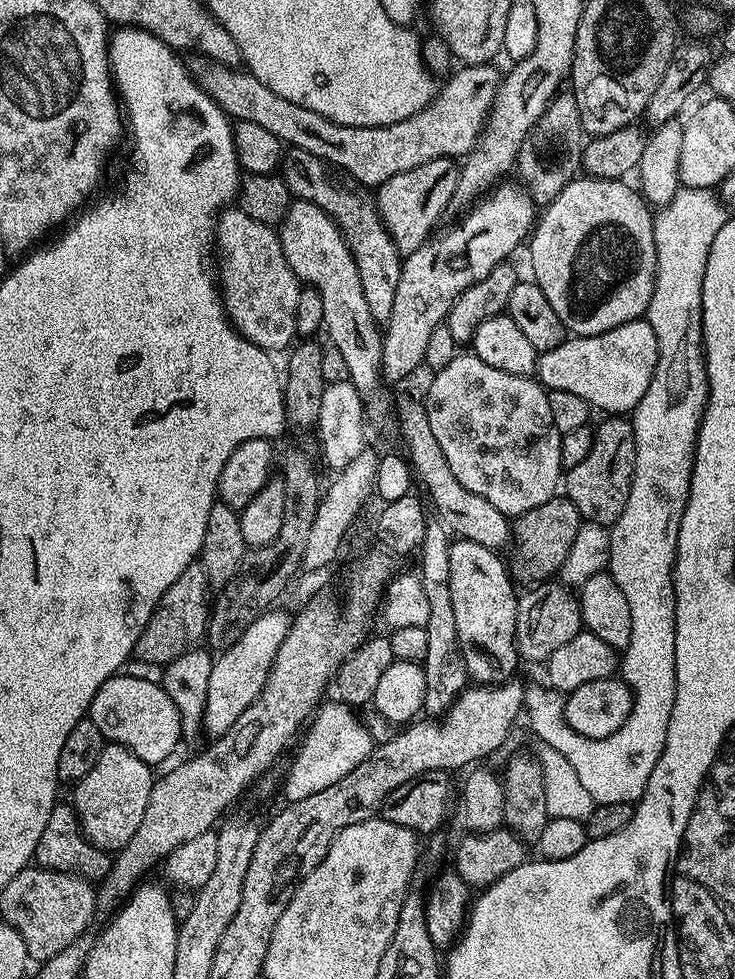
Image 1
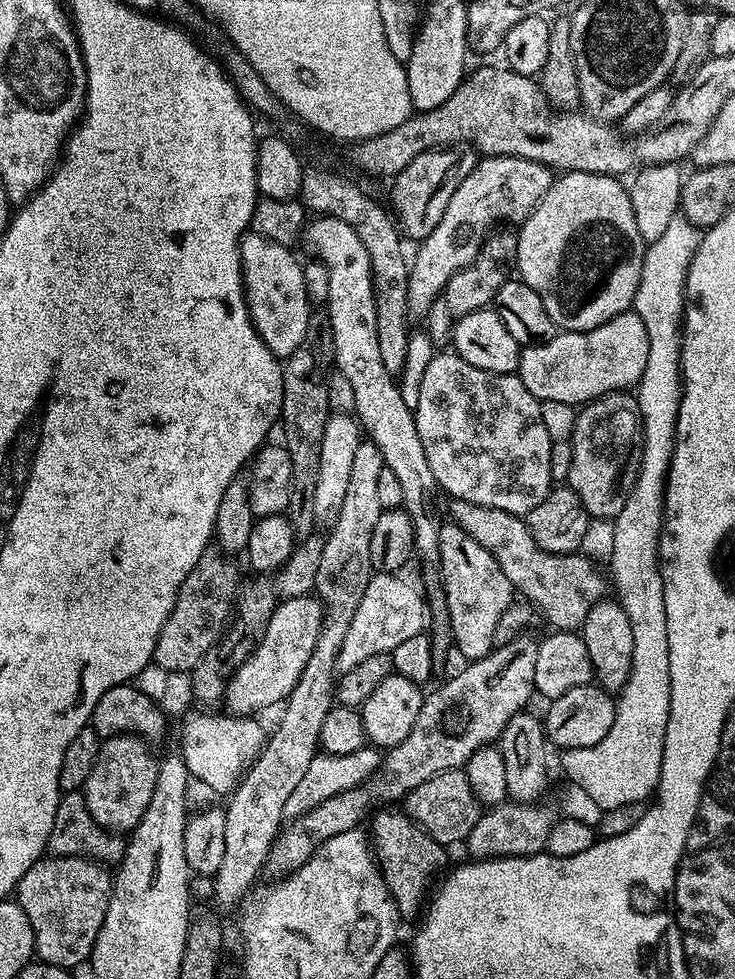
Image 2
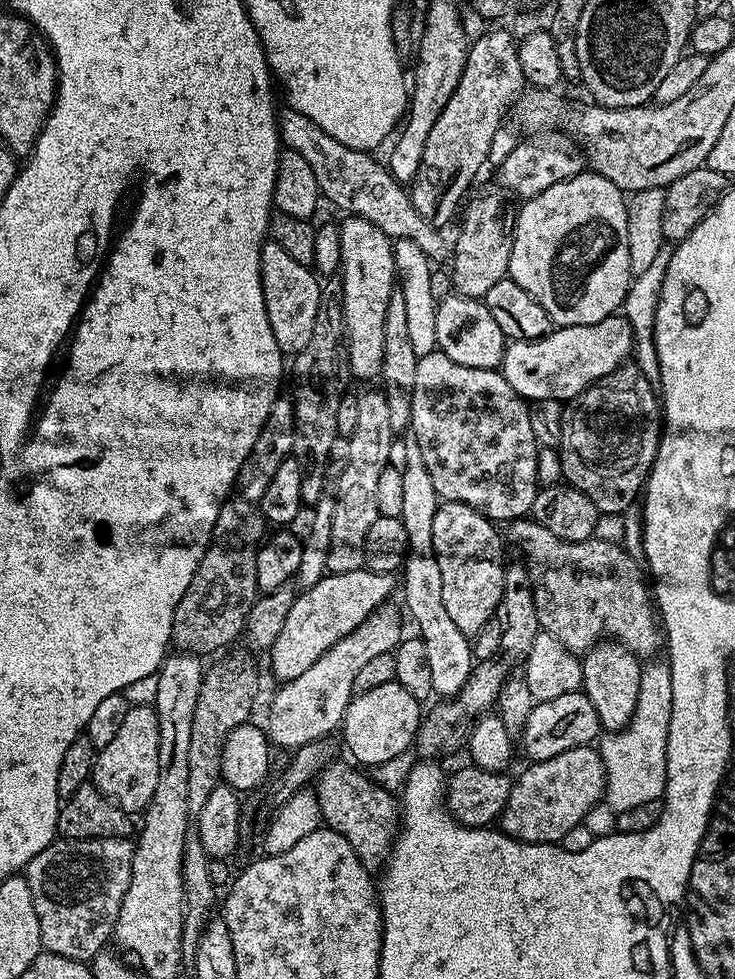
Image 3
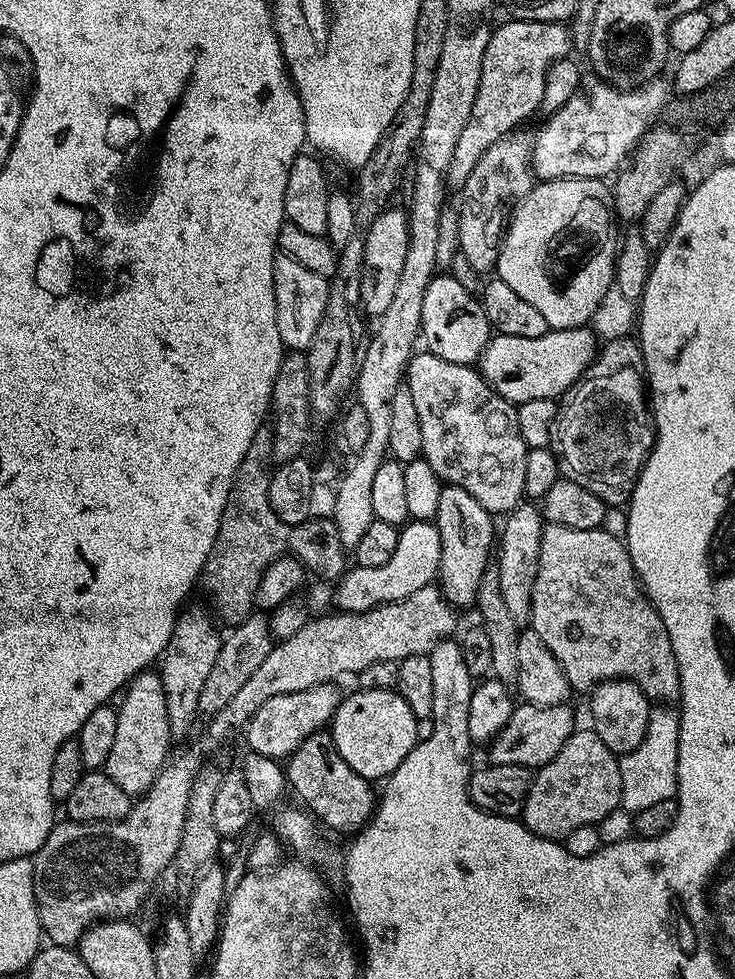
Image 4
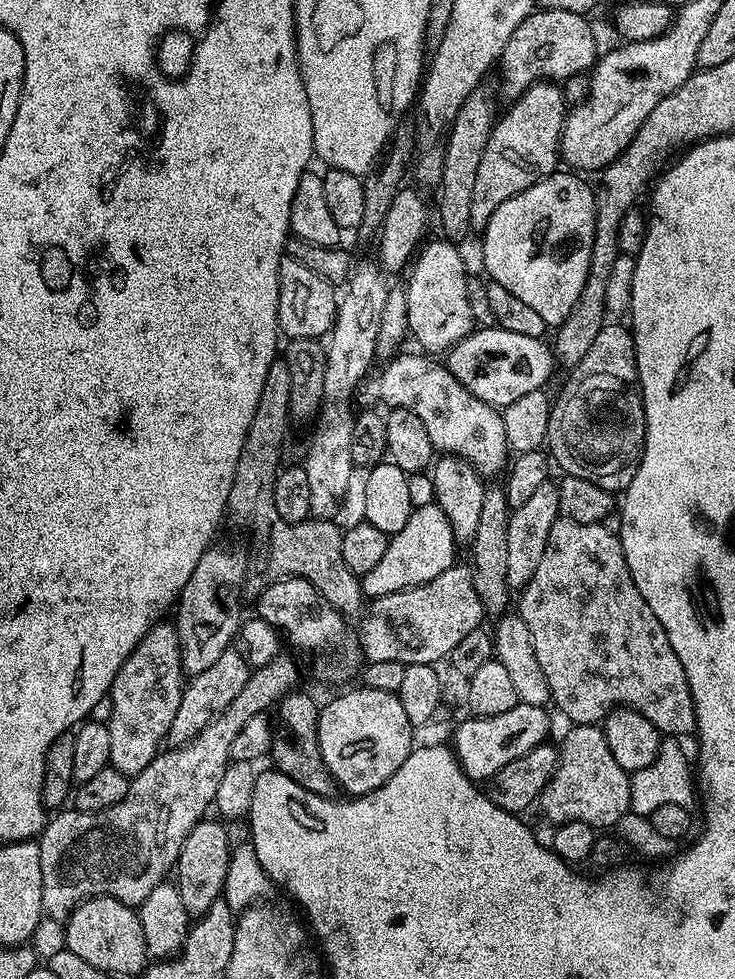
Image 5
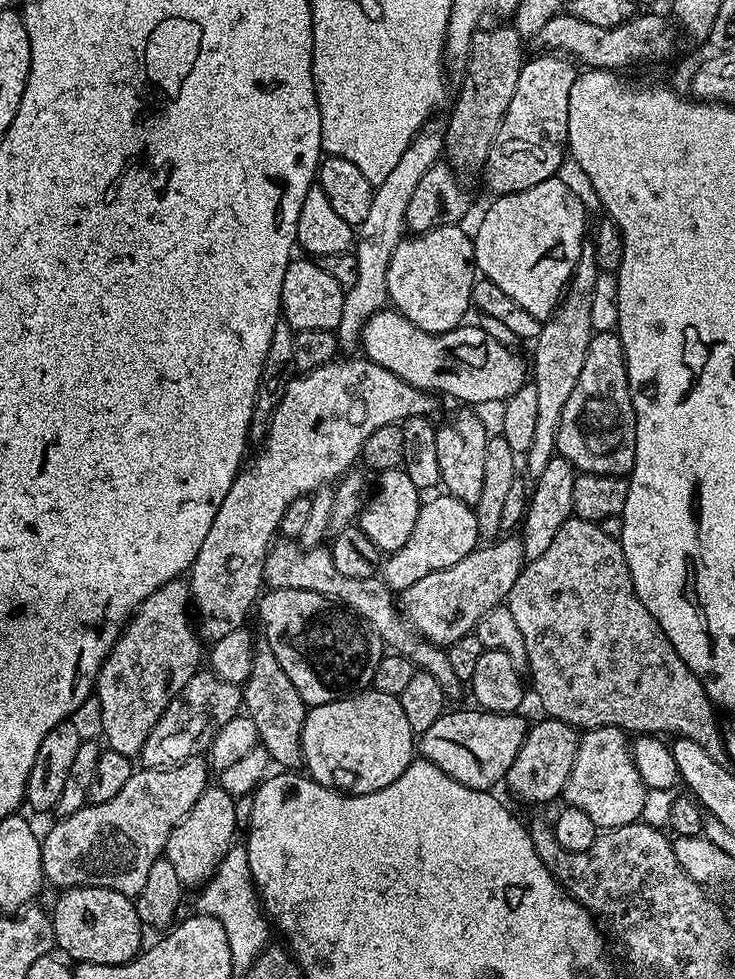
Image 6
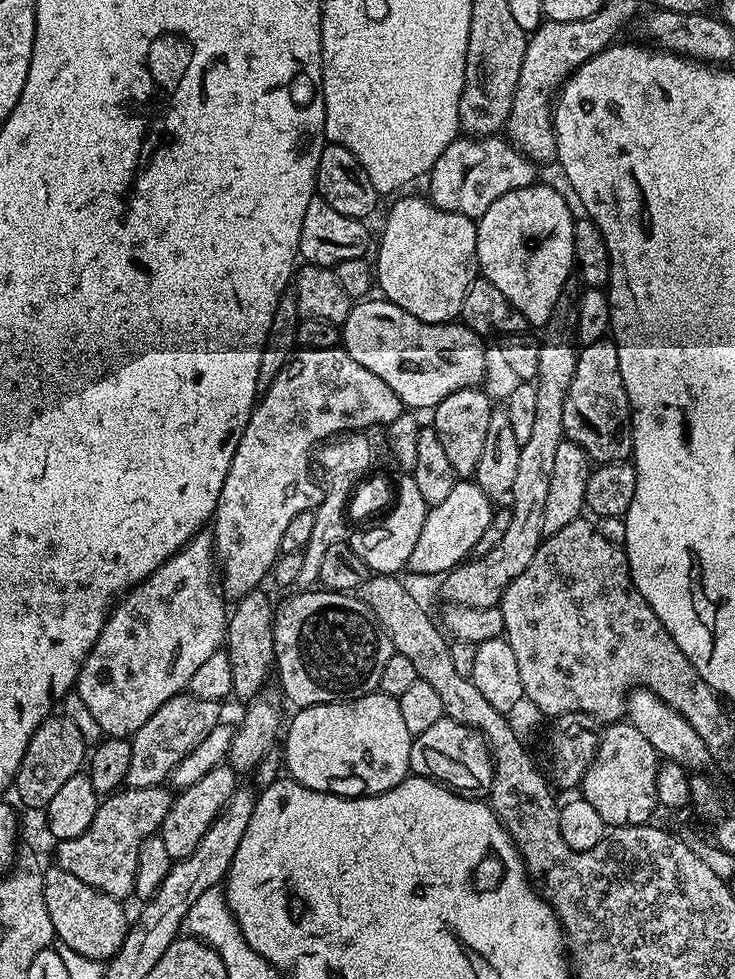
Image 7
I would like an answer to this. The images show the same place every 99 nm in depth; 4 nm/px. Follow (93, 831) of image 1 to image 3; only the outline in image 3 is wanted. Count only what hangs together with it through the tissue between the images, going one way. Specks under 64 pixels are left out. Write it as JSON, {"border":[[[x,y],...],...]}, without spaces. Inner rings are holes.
{"border":[[[147,704],[129,707],[122,726],[118,726],[118,734],[109,745],[97,751],[91,783],[122,810],[129,814],[143,813],[158,787],[158,718],[155,707]]]}

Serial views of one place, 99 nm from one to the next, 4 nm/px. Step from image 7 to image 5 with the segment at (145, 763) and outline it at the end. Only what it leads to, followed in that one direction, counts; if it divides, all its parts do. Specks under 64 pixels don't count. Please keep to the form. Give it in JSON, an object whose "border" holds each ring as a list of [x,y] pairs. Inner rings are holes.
{"border":[[[229,650],[214,662],[214,666],[206,666],[202,674],[191,677],[185,683],[182,702],[178,702],[178,710],[174,710],[174,722],[170,722],[166,740],[169,745],[188,744],[210,726],[230,705],[238,693],[244,689],[250,675],[250,665],[239,651]]]}

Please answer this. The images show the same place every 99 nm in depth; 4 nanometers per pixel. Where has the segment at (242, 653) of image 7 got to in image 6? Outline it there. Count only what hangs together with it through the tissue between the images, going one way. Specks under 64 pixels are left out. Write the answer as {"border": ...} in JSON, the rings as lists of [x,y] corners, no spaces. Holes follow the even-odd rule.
{"border":[[[260,642],[255,645],[248,680],[242,686],[242,708],[254,722],[259,747],[268,751],[268,759],[273,765],[284,770],[296,770],[301,767],[300,725],[303,724],[308,708],[302,694],[294,690],[294,682],[286,678],[286,670],[278,666],[278,658],[270,646]]]}

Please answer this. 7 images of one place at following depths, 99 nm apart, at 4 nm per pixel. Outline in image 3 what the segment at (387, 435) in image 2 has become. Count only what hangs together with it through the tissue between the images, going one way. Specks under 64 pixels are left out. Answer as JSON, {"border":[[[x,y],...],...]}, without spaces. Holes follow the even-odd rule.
{"border":[[[351,214],[343,217],[340,224],[342,238],[342,279],[344,282],[344,326],[346,329],[346,347],[348,349],[348,367],[351,375],[364,382],[372,382],[381,373],[380,366],[384,362],[384,327],[386,326],[386,310],[390,298],[397,287],[397,269],[395,266],[395,250],[393,239],[378,230],[374,222],[366,222],[366,218]]]}

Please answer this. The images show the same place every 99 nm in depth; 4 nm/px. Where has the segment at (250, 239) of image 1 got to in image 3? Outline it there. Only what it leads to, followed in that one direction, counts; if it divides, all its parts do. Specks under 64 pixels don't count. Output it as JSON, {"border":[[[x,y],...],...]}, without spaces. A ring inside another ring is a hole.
{"border":[[[271,242],[265,243],[260,252],[260,269],[270,330],[274,330],[274,338],[281,352],[298,353],[304,349],[306,342],[310,342],[310,334],[314,330],[314,318],[320,305],[321,281],[309,265],[294,262],[294,258],[290,258],[290,254],[282,250],[282,246]]]}

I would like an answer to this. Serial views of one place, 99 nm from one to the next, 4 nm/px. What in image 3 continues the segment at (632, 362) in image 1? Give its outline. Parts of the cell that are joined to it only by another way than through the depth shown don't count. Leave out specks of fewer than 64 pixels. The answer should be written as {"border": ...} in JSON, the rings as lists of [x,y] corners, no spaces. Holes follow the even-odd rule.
{"border":[[[623,315],[607,316],[602,322],[594,322],[590,326],[557,327],[549,336],[540,340],[513,340],[505,347],[502,371],[506,382],[514,386],[514,390],[525,400],[559,400],[571,402],[580,396],[594,382],[606,378],[615,368],[620,367],[633,355],[634,341],[632,327]]]}

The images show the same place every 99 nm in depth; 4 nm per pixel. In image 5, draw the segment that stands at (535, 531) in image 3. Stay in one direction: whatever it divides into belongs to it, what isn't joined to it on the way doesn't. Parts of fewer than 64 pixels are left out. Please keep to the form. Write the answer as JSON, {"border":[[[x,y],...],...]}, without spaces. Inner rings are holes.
{"border":[[[557,518],[554,526],[550,526],[550,538],[546,538],[546,550],[542,553],[541,560],[534,570],[534,578],[519,593],[520,608],[518,614],[526,626],[530,626],[530,638],[534,642],[534,654],[538,657],[538,666],[542,666],[542,674],[546,674],[546,682],[550,686],[552,695],[551,703],[560,707],[564,716],[572,719],[573,725],[594,724],[599,725],[615,708],[633,708],[642,718],[648,718],[654,722],[654,726],[665,737],[685,738],[691,737],[696,730],[696,711],[694,710],[694,698],[690,694],[690,682],[686,682],[686,670],[682,670],[682,662],[678,662],[678,654],[674,654],[674,646],[670,646],[670,638],[666,630],[662,630],[662,622],[646,606],[646,598],[638,590],[634,578],[630,574],[630,566],[626,566],[626,554],[620,545],[619,536],[610,534],[602,524],[583,524],[582,522],[570,522],[563,518]]]}

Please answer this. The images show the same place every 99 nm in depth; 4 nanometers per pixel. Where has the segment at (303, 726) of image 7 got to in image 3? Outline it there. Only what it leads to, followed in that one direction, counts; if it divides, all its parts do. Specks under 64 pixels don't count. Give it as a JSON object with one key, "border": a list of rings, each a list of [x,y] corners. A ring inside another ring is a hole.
{"border":[[[395,680],[385,682],[375,690],[355,693],[348,703],[342,725],[344,744],[352,751],[351,759],[360,766],[388,766],[396,762],[407,748],[413,747],[422,719],[420,708],[421,701],[416,700],[414,694],[402,690],[402,686]]]}

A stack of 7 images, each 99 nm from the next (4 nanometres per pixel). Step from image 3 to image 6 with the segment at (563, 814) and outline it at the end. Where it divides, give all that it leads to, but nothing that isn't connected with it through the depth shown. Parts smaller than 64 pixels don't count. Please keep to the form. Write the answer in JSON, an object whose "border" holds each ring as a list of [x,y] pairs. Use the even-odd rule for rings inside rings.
{"border":[[[614,726],[587,729],[580,738],[574,770],[570,770],[570,778],[566,778],[563,803],[588,814],[597,830],[607,830],[637,823],[645,795],[646,789],[634,766],[630,740],[624,729]]]}

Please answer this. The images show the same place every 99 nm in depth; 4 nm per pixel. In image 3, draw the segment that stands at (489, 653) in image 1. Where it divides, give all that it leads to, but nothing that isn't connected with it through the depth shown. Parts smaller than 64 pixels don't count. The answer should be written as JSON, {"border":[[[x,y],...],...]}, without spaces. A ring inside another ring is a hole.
{"border":[[[445,500],[440,505],[440,509],[436,511],[434,514],[434,534],[432,535],[432,554],[436,557],[436,561],[438,562],[438,570],[442,570],[442,606],[446,606],[446,614],[450,614],[450,618],[454,622],[454,626],[458,626],[458,630],[462,630],[462,634],[464,636],[467,636],[469,638],[474,638],[479,634],[479,632],[482,630],[482,626],[486,626],[486,622],[490,622],[494,617],[497,615],[498,609],[500,608],[500,599],[502,598],[502,590],[504,589],[504,569],[506,567],[506,559],[504,560],[504,544],[505,541],[502,539],[500,541],[500,536],[498,533],[496,533],[497,525],[493,523],[493,521],[489,520],[487,516],[484,516],[482,513],[480,513],[478,510],[474,510],[470,506],[466,506],[462,502],[454,502],[453,500]]]}

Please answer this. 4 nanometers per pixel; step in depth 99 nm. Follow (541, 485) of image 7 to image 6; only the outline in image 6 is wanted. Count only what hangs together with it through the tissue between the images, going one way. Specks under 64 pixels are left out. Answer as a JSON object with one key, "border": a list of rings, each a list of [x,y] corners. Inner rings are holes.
{"border":[[[591,250],[580,253],[580,261],[574,266],[574,274],[570,278],[560,304],[547,320],[540,326],[538,338],[534,341],[536,353],[530,356],[530,380],[538,386],[538,415],[534,442],[530,442],[530,450],[526,454],[529,477],[535,478],[546,470],[546,462],[557,455],[556,439],[558,438],[558,422],[562,422],[562,406],[570,399],[570,393],[578,382],[578,374],[582,374],[582,366],[586,362],[586,354],[590,350],[590,342],[594,335],[590,326],[590,306],[594,294],[594,282],[598,282],[601,270]],[[505,535],[495,542],[477,546],[462,562],[454,562],[446,570],[434,570],[434,574],[426,574],[426,578],[414,582],[414,586],[399,593],[398,611],[425,640],[441,646],[453,644],[475,629],[478,618],[486,610],[494,610],[494,606],[507,601],[525,563],[519,535]]]}

